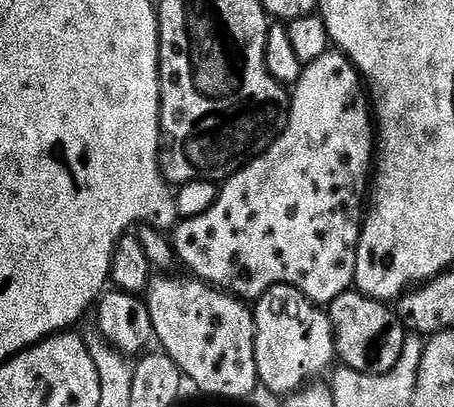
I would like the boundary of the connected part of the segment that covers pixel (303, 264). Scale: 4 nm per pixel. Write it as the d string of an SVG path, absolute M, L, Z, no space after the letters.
M329 51L318 59L307 62L304 74L298 79L298 83L291 90L292 110L288 116L288 126L280 138L267 149L261 157L255 157L249 165L237 171L232 177L220 185L220 197L206 211L206 215L198 215L181 220L175 226L170 240L176 247L176 256L181 266L185 265L191 276L207 281L209 285L232 294L233 297L243 299L248 303L259 301L260 297L270 291L275 285L292 285L298 291L302 291L311 301L315 301L321 307L331 306L338 295L349 292L356 280L356 260L358 259L358 243L360 232L364 229L366 216L366 198L370 193L370 178L374 173L374 156L372 157L372 129L374 130L374 113L370 108L369 98L362 88L362 78L355 65L339 51Z

